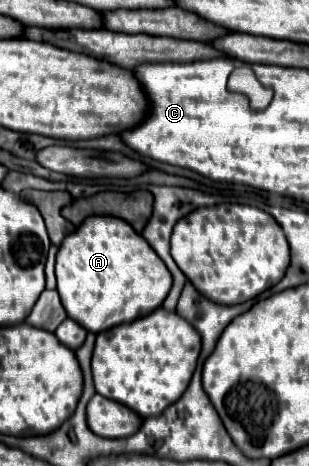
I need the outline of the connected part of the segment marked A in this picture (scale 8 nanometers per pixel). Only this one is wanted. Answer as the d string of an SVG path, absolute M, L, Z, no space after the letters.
M88 216L76 232L62 240L56 256L56 280L68 318L94 334L148 316L162 306L172 286L166 264L150 244L128 222L114 216Z

